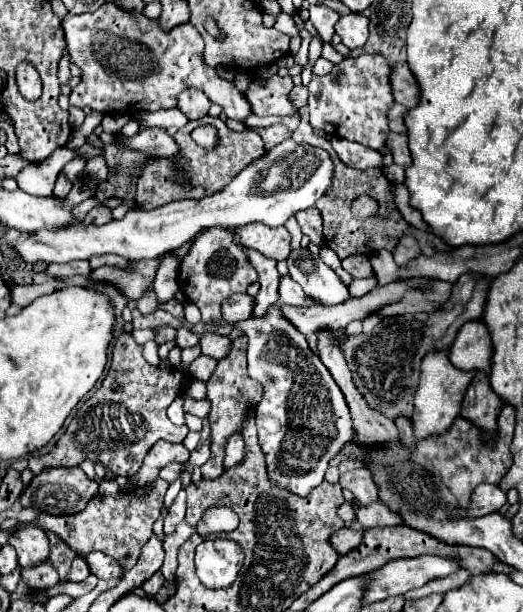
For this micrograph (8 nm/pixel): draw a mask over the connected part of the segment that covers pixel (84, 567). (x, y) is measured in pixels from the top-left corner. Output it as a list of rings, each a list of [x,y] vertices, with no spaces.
[[[75,557],[71,573],[69,573],[69,581],[83,581],[89,575],[89,565],[83,557]]]

